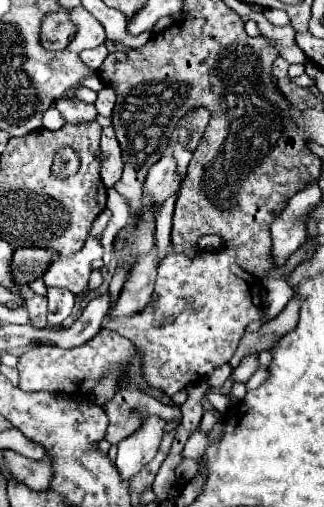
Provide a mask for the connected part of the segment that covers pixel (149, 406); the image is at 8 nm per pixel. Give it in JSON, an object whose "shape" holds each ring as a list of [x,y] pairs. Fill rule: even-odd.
{"shape":[[[121,389],[115,393],[115,397],[105,405],[105,413],[109,417],[109,429],[105,439],[113,445],[117,445],[121,439],[127,437],[127,433],[133,433],[141,427],[141,421],[153,413],[155,399],[147,393],[135,391],[135,389]]]}

